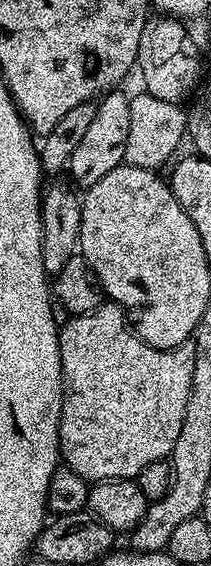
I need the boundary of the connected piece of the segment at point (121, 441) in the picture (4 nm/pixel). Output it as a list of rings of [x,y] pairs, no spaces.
[[[102,304],[96,310],[86,314],[74,314],[70,317],[66,326],[60,327],[61,343],[61,380],[65,383],[65,399],[61,409],[61,423],[59,424],[59,436],[61,437],[61,458],[64,465],[85,478],[89,484],[106,482],[107,480],[119,480],[120,478],[136,479],[147,464],[166,461],[172,455],[175,448],[175,440],[179,440],[179,428],[183,428],[183,412],[187,412],[187,396],[191,392],[191,372],[195,372],[195,344],[192,340],[177,346],[174,350],[160,350],[151,348],[142,338],[138,338],[133,332],[133,327],[120,306],[116,304]]]

